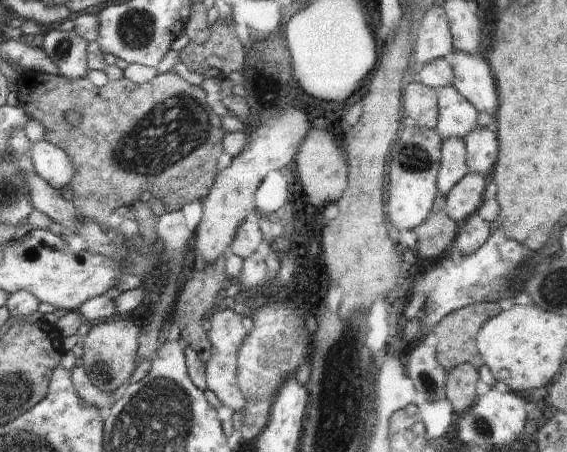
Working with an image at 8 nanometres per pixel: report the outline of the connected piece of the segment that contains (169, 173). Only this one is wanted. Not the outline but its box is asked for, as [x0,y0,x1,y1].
[19,70,225,231]

